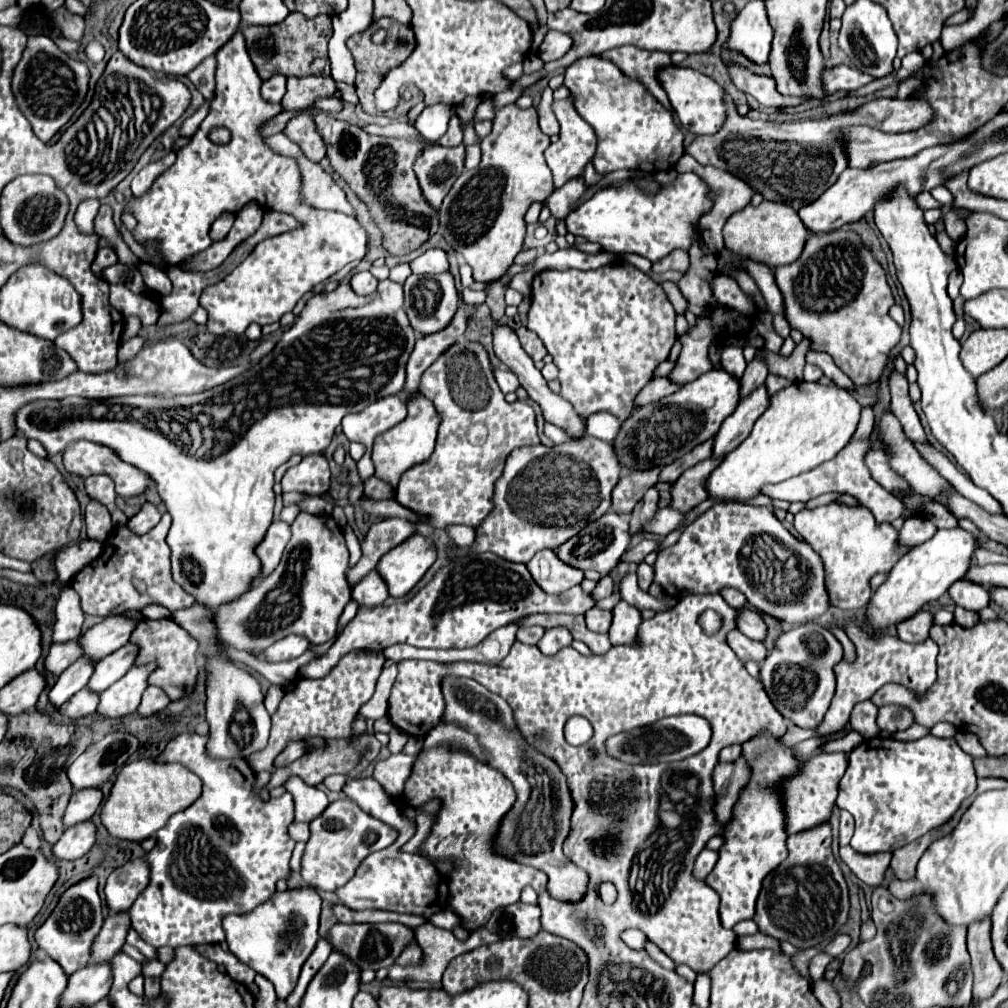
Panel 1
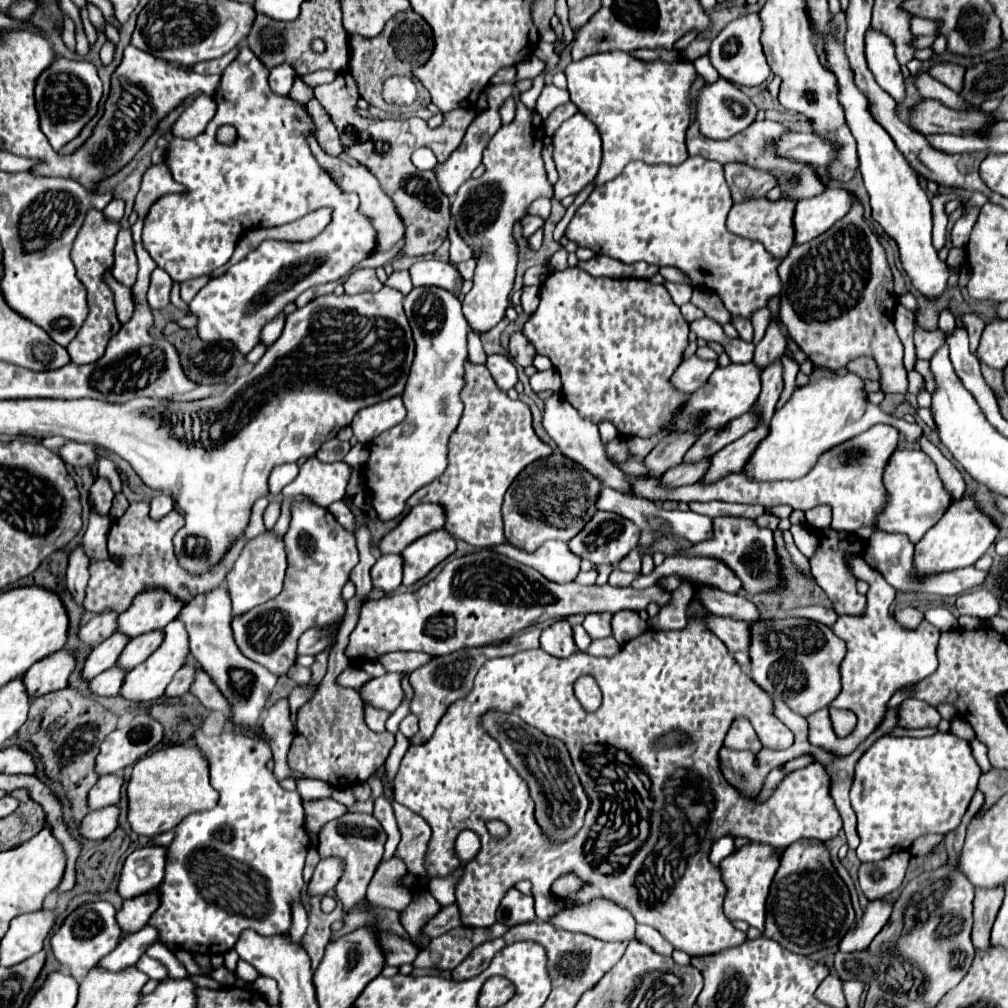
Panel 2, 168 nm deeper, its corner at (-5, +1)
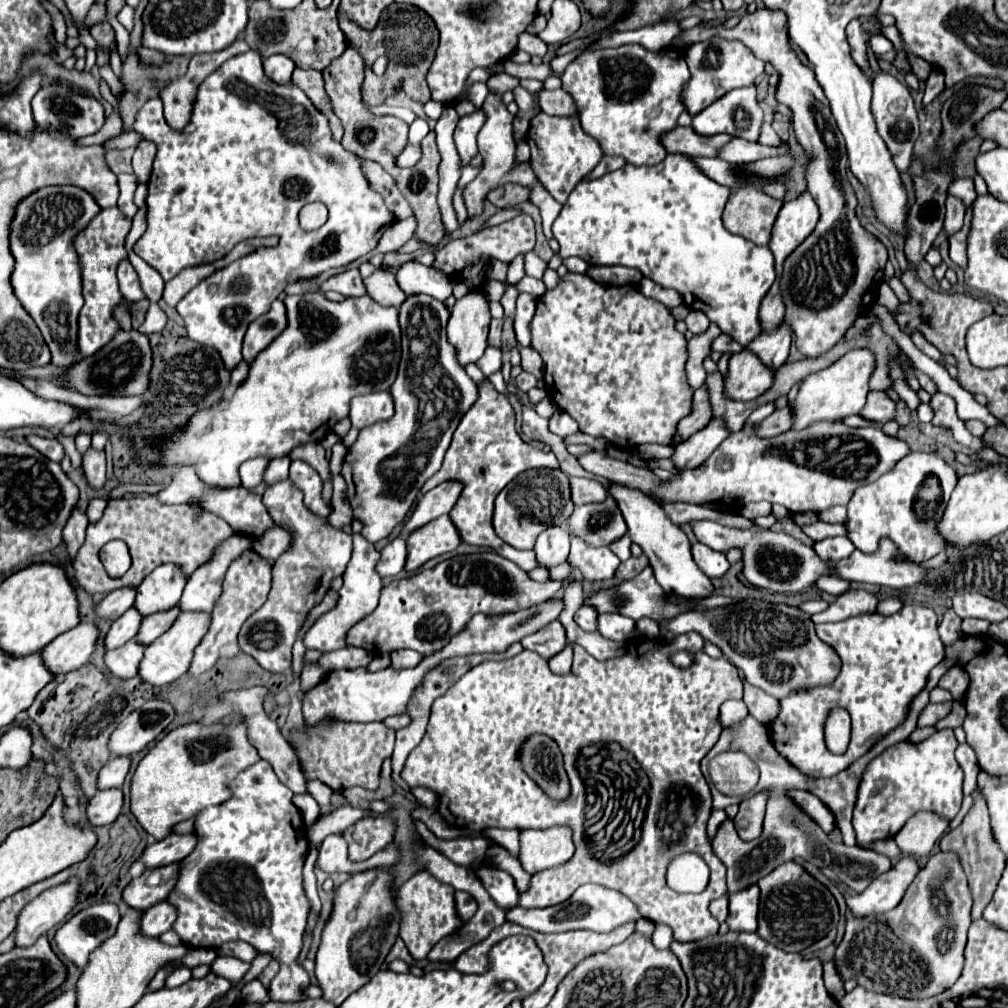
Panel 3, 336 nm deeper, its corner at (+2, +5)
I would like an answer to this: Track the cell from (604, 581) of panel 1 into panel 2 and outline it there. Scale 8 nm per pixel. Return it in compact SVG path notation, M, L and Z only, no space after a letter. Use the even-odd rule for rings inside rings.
M613 570L611 576L609 576L609 584L611 586L617 586L617 588L625 588L629 586L637 576L635 574L627 574L627 572L621 572L621 570Z

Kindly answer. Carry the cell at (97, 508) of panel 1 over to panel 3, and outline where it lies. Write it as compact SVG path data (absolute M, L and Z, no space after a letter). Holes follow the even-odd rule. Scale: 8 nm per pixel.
M90 446L90 450L86 450L86 454L82 456L82 468L84 468L92 488L102 488L104 486L104 482L106 482L106 458L104 458L104 452L94 450Z

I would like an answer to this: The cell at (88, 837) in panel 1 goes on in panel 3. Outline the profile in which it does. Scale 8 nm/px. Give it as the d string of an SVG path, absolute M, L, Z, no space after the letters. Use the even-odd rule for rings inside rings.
M114 788L114 790L98 790L96 796L90 800L88 804L88 818L92 826L104 826L104 824L112 824L120 810L122 810L122 790Z

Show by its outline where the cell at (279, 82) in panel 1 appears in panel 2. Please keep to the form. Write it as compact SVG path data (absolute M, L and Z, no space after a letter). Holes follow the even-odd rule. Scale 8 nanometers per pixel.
M281 64L281 66L277 66L277 68L271 70L269 86L271 86L271 90L273 90L275 94L279 94L279 96L287 96L289 90L291 90L291 86L293 86L295 76L297 76L297 74L295 74L295 70L293 70L291 66Z

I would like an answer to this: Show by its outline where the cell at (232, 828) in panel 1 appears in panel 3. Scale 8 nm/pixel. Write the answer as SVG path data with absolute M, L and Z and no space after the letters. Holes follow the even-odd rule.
M260 760L250 766L232 784L234 796L230 800L220 806L210 806L196 816L198 844L194 852L180 862L178 884L168 896L178 910L172 928L180 934L184 946L220 948L230 940L244 940L254 946L258 954L270 954L280 962L280 970L268 990L270 998L278 1002L302 1002L306 1000L304 988L310 984L308 972L298 964L302 934L310 914L310 902L302 884L302 866L308 852L306 828L298 808L292 804L294 794L278 780L268 762Z

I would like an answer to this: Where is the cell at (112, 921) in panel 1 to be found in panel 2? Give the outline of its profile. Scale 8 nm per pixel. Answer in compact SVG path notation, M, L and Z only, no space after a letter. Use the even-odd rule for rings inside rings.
M151 890L149 894L141 894L137 898L125 900L123 908L117 912L117 924L123 930L123 936L141 930L149 922L151 914L157 910L157 906L159 906L157 890Z

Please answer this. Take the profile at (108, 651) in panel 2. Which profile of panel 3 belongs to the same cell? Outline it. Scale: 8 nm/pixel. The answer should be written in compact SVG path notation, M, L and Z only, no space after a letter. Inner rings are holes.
M134 606L126 614L122 614L122 618L114 620L112 628L106 636L106 642L104 642L106 650L114 650L114 648L122 646L124 642L132 640L138 634L140 622L142 622L142 614L138 614L138 610Z

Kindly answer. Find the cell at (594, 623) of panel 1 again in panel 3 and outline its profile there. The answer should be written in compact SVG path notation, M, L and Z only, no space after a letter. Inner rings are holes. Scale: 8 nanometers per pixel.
M582 606L578 608L578 614L574 614L574 620L576 624L582 628L582 630L588 630L588 632L594 632L596 630L596 620L598 620L598 614L594 612L594 608L590 606Z

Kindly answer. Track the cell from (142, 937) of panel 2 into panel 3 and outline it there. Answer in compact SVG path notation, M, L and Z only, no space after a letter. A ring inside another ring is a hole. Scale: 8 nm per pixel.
M168 900L158 902L150 910L144 912L142 922L140 922L142 934L146 934L146 936L160 936L160 934L164 934L166 930L172 928L174 918L176 918L174 906L170 906Z

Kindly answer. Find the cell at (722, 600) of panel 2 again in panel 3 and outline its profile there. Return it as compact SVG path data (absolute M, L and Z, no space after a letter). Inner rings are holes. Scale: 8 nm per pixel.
M612 484L610 490L612 498L618 502L622 516L628 524L628 536L634 544L642 548L646 558L650 560L650 566L654 570L656 582L664 588L664 592L684 598L704 598L712 594L710 578L696 566L690 554L690 542L688 536L680 530L680 526L672 524L670 518L664 514L662 506L654 502L650 496L646 496L640 490L626 488L622 484Z

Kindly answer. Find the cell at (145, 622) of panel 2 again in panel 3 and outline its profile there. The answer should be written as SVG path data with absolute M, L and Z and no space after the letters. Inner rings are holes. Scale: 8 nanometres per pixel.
M162 564L142 580L142 584L138 586L134 606L144 616L160 610L170 610L180 602L186 580L188 578L186 574L182 574L180 566Z

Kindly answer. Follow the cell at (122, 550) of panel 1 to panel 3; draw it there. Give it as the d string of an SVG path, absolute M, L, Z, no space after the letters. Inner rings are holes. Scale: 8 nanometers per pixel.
M158 496L132 498L132 500L108 500L108 506L102 518L88 526L86 540L78 550L78 558L74 558L76 580L86 588L88 594L108 594L122 586L138 586L154 568L174 562L180 564L182 570L190 576L200 564L204 564L218 542L232 536L232 528L212 512L196 512L190 506L170 506L158 502ZM110 540L124 540L130 548L132 566L122 578L110 578L104 572L104 566L98 558L100 548Z

